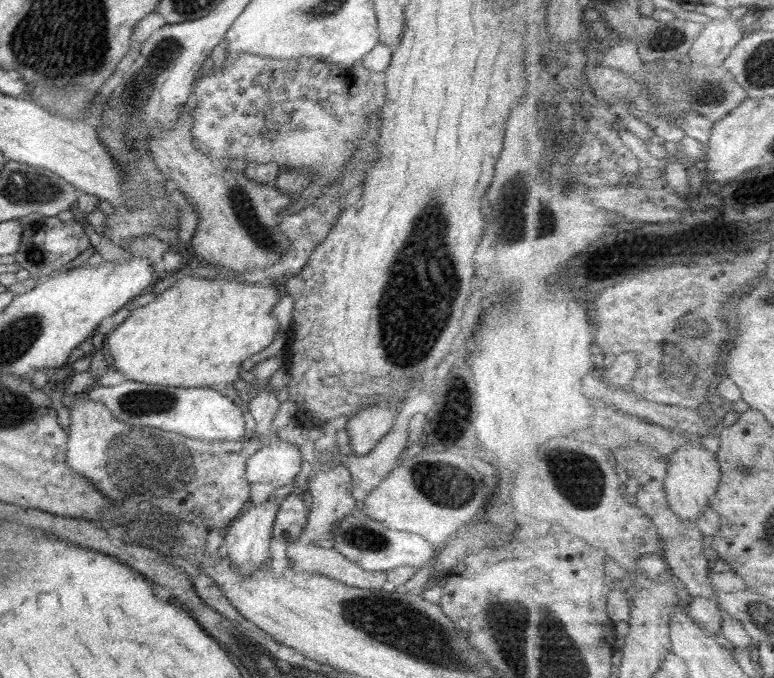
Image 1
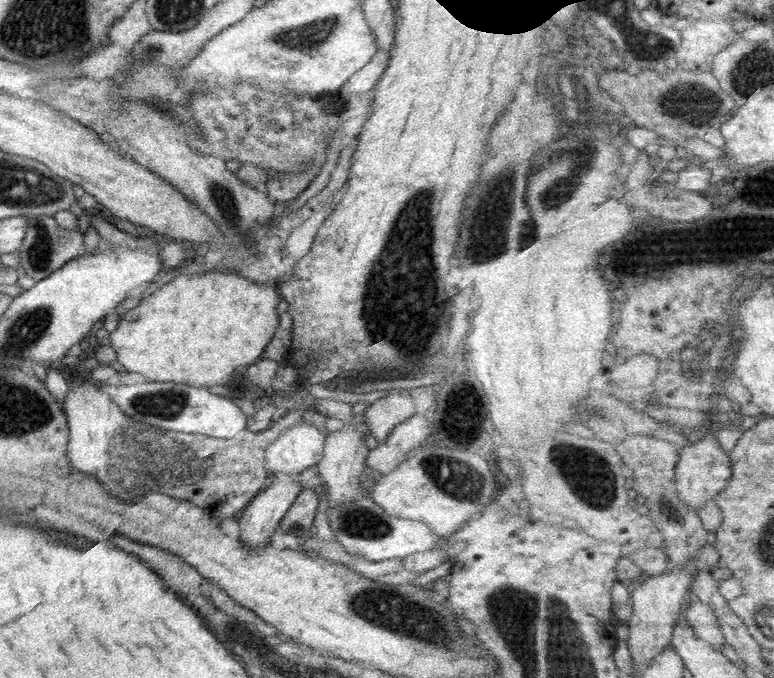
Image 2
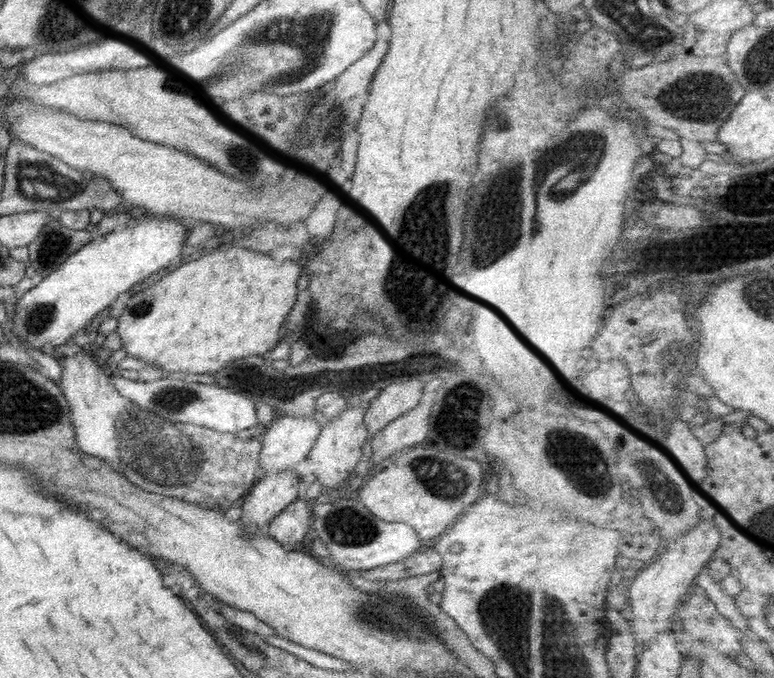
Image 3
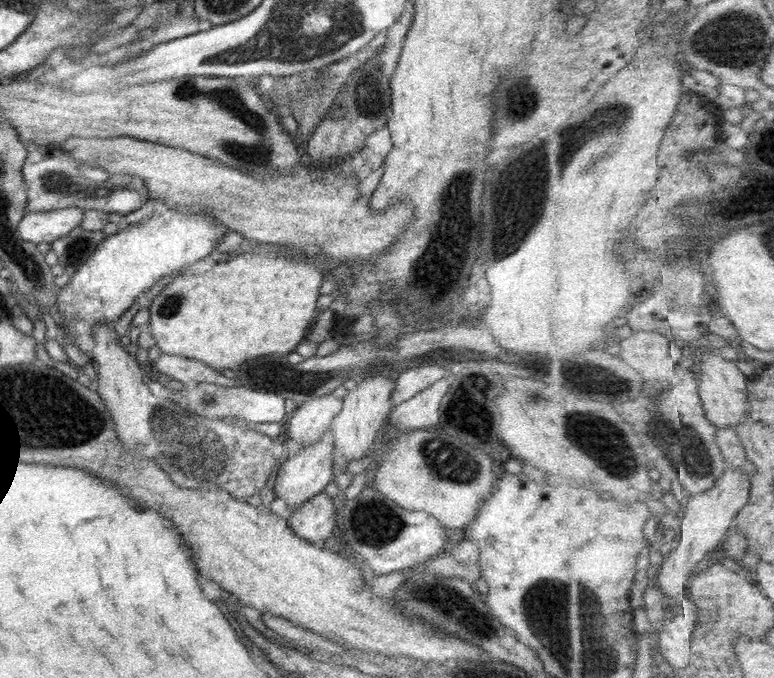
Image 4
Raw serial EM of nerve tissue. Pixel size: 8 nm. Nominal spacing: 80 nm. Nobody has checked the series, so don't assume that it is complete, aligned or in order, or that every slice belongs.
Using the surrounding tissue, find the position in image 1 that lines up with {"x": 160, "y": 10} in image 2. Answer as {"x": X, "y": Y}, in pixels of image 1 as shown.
{"x": 176, "y": 5}

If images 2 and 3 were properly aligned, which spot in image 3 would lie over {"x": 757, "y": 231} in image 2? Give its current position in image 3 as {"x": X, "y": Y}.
{"x": 736, "y": 238}

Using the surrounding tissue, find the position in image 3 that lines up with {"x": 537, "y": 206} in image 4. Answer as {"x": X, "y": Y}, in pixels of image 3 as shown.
{"x": 510, "y": 222}

